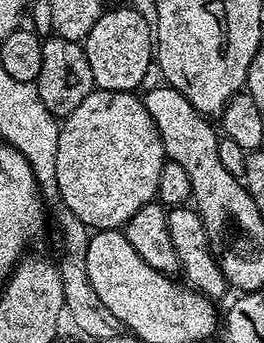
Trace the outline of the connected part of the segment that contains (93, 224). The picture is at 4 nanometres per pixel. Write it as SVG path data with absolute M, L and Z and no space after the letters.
M93 90L89 93L89 97L85 97L85 101L81 101L81 105L77 105L77 109L73 109L71 115L62 120L59 128L59 140L57 141L57 189L59 190L59 198L71 210L73 217L80 219L88 229L113 231L122 228L129 221L129 217L133 217L133 213L137 213L137 209L141 209L141 205L150 203L156 198L157 181L161 177L161 165L164 161L163 142L157 133L157 125L153 125L153 117L149 117L149 113L145 109L142 98L129 91Z

